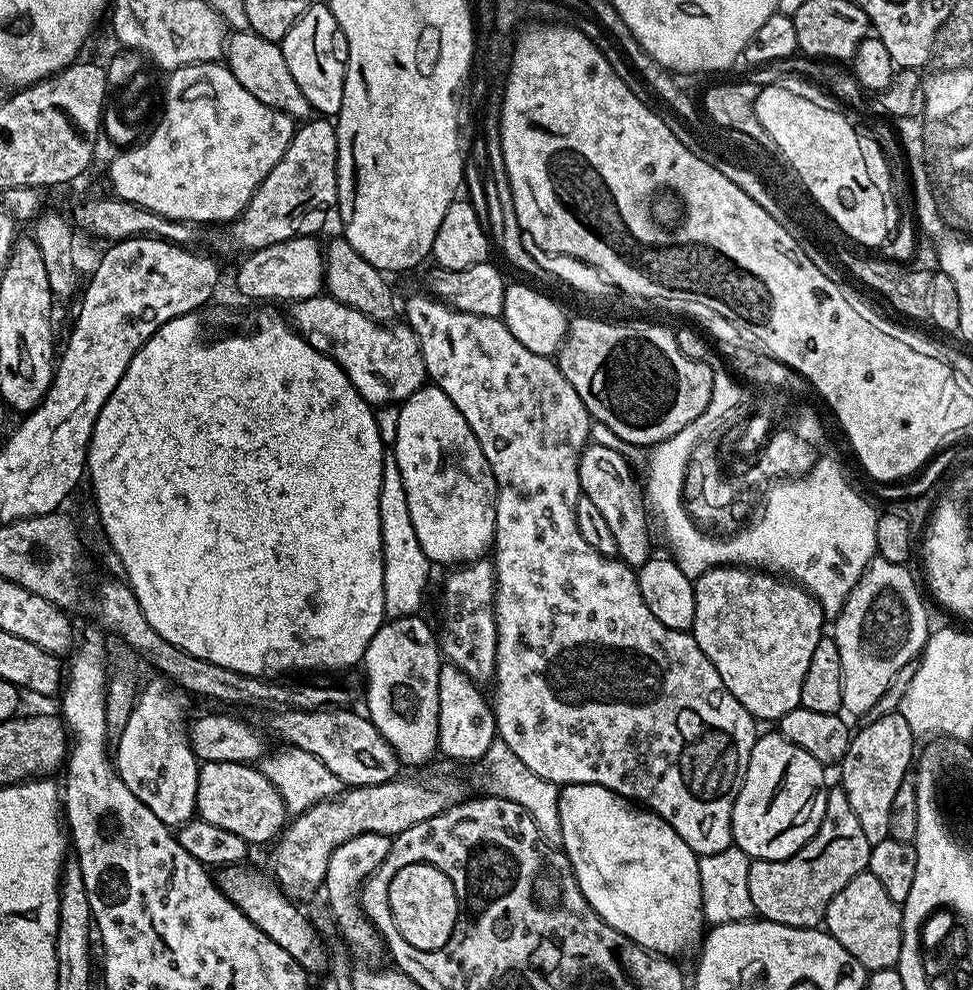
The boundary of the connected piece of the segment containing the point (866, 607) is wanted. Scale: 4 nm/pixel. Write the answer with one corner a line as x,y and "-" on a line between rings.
873,558
858,586
850,590
842,610
834,617
833,624
836,625
833,628
831,625
830,636
836,641
838,654
842,658
842,708
845,713
853,712
856,718
863,717
870,706
874,706
874,702
878,702
878,698
886,694
890,678
894,678
894,674
898,674
902,666
913,663
928,643
930,627
928,628
928,608
924,605
925,593
922,588
920,593
910,569
908,564
895,564

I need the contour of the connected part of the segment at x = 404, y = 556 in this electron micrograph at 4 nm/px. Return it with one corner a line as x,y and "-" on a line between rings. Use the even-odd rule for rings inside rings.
395,451
384,454
382,470
382,490
378,498
380,515
380,533
382,534
382,554
384,555
385,617
414,616
421,611
420,603
424,600
424,567
426,561
422,545
418,543
418,534
414,530
414,521
410,519
410,505
406,503
406,486
402,486
402,470
398,470

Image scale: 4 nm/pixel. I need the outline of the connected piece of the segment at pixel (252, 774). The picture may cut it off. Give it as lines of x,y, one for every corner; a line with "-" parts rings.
203,762
198,774
198,794
196,795
196,816
214,826
222,826
222,830
230,830
238,834
249,846
264,844
267,840
275,841
286,827
290,813
282,802
282,794
261,774
259,767
238,762

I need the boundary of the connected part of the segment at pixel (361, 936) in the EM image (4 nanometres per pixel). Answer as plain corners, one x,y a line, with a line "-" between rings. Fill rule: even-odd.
358,834
342,842
342,846
338,846
330,854
330,862
322,885
322,892
328,895
328,908
332,911
341,934
368,959
365,960
368,962
376,962
372,960
378,959
380,955
383,957
386,949
379,932
360,904
360,889
363,888
365,880
374,874
374,870
378,870
378,866
386,862
392,841
393,837
382,834

